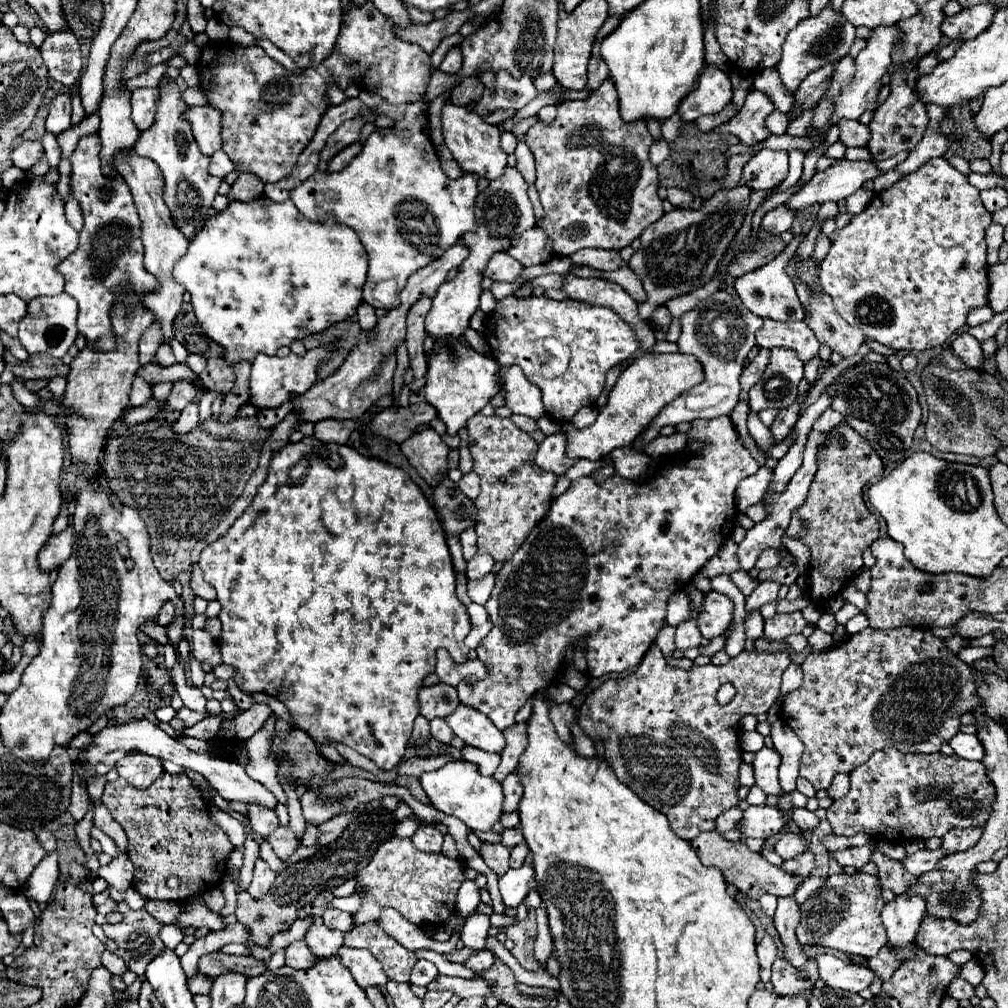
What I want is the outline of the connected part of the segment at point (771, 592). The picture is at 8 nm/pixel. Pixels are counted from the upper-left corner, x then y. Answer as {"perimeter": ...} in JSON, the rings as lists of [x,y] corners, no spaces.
{"perimeter":[[[761,582],[751,596],[747,596],[745,600],[745,616],[753,614],[755,610],[759,610],[763,604],[769,604],[773,600],[777,600],[777,592],[779,592],[779,584],[777,582]]]}

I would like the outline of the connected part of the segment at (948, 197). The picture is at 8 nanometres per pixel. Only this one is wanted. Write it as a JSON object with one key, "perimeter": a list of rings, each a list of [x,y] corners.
{"perimeter":[[[931,158],[927,164],[919,166],[919,170],[903,176],[899,182],[895,182],[893,186],[889,186],[887,190],[879,192],[873,196],[871,204],[857,216],[853,216],[853,220],[843,228],[837,230],[835,240],[831,244],[829,254],[825,256],[825,260],[821,262],[821,270],[819,270],[819,282],[825,290],[825,294],[831,298],[831,302],[835,304],[837,312],[855,328],[863,330],[863,334],[869,340],[877,340],[887,348],[893,350],[929,350],[935,346],[941,346],[949,340],[949,336],[961,328],[967,320],[969,310],[985,306],[987,304],[987,294],[989,294],[989,280],[987,280],[987,246],[985,246],[985,230],[991,224],[991,214],[987,212],[987,208],[981,204],[979,198],[979,190],[975,186],[969,184],[967,176],[961,174],[959,170],[955,170],[945,158]]]}

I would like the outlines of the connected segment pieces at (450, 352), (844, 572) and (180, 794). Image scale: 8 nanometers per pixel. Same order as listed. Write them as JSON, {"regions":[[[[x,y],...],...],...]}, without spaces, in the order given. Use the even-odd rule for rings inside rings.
{"regions":[[[[449,337],[446,342],[435,342],[426,373],[425,398],[437,408],[439,418],[447,424],[447,434],[457,434],[465,428],[467,420],[475,416],[497,392],[499,364],[491,356],[479,352],[465,354],[463,342]]],[[[839,424],[835,426],[827,438],[825,444],[819,446],[817,452],[817,474],[811,482],[809,488],[809,496],[805,500],[803,506],[799,506],[797,510],[793,510],[789,528],[785,530],[785,536],[799,540],[801,544],[805,544],[811,552],[811,562],[809,562],[809,598],[817,604],[827,602],[835,592],[839,592],[841,588],[845,588],[863,568],[863,552],[871,546],[871,542],[879,536],[879,524],[877,518],[867,510],[865,502],[863,502],[863,486],[865,482],[869,482],[875,476],[883,474],[883,462],[881,458],[871,450],[869,442],[865,438],[861,438],[859,434],[855,434],[855,430],[851,430],[851,426],[847,424]]],[[[163,774],[159,782],[153,782],[145,790],[117,778],[105,784],[101,800],[129,838],[127,854],[135,866],[133,888],[145,900],[187,902],[191,896],[203,894],[203,886],[213,886],[223,880],[233,844],[227,834],[209,820],[207,806],[211,808],[211,804],[201,800],[187,776]],[[169,876],[179,876],[181,886],[177,890],[167,888],[165,880]]]]}

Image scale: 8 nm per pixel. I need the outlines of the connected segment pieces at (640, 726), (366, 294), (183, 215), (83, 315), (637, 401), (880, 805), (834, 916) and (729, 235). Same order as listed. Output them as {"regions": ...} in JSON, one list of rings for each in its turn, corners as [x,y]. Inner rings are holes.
{"regions":[[[[653,644],[633,674],[607,680],[591,692],[579,712],[579,726],[591,740],[601,740],[605,760],[615,770],[617,778],[631,788],[643,802],[663,812],[669,818],[671,830],[685,840],[693,840],[705,830],[715,830],[715,818],[725,810],[737,806],[737,770],[741,760],[739,746],[739,720],[743,714],[763,714],[779,698],[781,674],[791,664],[787,652],[759,654],[741,652],[723,666],[705,664],[691,670],[669,668],[659,646]],[[731,682],[737,694],[731,704],[721,706],[715,694],[721,684]]],[[[415,102],[407,106],[407,116],[397,122],[393,128],[377,128],[365,142],[363,150],[339,172],[317,170],[305,182],[291,190],[291,200],[301,210],[305,218],[323,220],[327,212],[331,212],[339,224],[353,228],[363,242],[367,256],[369,256],[369,272],[367,282],[363,288],[363,298],[367,304],[375,308],[389,308],[383,306],[373,298],[373,288],[381,280],[395,280],[397,286],[405,286],[407,278],[439,258],[447,248],[451,248],[461,234],[475,230],[475,198],[477,198],[477,178],[473,174],[465,174],[457,180],[451,180],[443,174],[437,158],[437,150],[427,134],[423,134],[423,126],[427,126],[427,108],[423,102]]],[[[161,78],[159,84],[159,102],[155,112],[155,122],[151,128],[141,132],[139,140],[135,142],[135,152],[139,156],[151,158],[163,172],[165,178],[165,202],[171,210],[171,216],[175,218],[175,224],[187,238],[201,226],[201,222],[207,218],[207,210],[211,208],[213,198],[217,196],[217,188],[221,184],[219,178],[209,174],[209,156],[205,156],[195,138],[191,124],[183,118],[185,110],[189,108],[185,100],[181,100],[183,92],[171,78]]],[[[83,136],[73,154],[71,154],[71,196],[79,202],[79,208],[83,212],[85,224],[79,232],[79,246],[73,254],[69,254],[65,260],[59,262],[57,270],[65,278],[65,292],[73,296],[79,304],[79,318],[77,318],[77,330],[81,336],[85,336],[87,346],[99,352],[109,352],[115,348],[115,332],[111,328],[111,308],[125,298],[127,294],[135,294],[139,306],[143,306],[143,298],[159,288],[159,280],[149,274],[143,266],[143,240],[141,240],[141,220],[137,214],[137,206],[133,202],[129,186],[123,182],[119,172],[115,172],[111,178],[103,176],[101,160],[99,160],[99,136]]],[[[643,354],[635,358],[617,378],[615,386],[609,392],[607,404],[601,408],[597,420],[591,426],[577,430],[571,422],[563,424],[563,430],[569,436],[567,454],[571,458],[599,460],[613,448],[629,446],[633,438],[639,436],[661,412],[661,408],[671,404],[685,390],[691,390],[699,382],[703,382],[703,366],[691,354]]],[[[895,748],[875,752],[869,762],[857,766],[851,774],[851,790],[847,796],[835,800],[831,808],[827,808],[827,820],[835,834],[853,836],[859,830],[869,834],[873,840],[889,840],[889,842],[907,842],[907,840],[927,840],[941,838],[953,828],[983,828],[991,816],[995,802],[995,786],[985,774],[983,762],[971,762],[959,756],[937,754],[901,754]]],[[[833,874],[827,876],[823,886],[815,890],[801,906],[803,918],[797,926],[799,944],[819,944],[841,950],[845,954],[857,954],[873,958],[885,942],[879,912],[883,908],[879,880],[871,874]]],[[[749,186],[717,190],[699,210],[673,208],[661,220],[643,230],[641,248],[629,260],[629,268],[635,272],[647,292],[647,300],[639,306],[641,318],[649,318],[657,306],[675,296],[695,292],[715,276],[725,250],[743,224],[749,208],[749,196]]]]}

